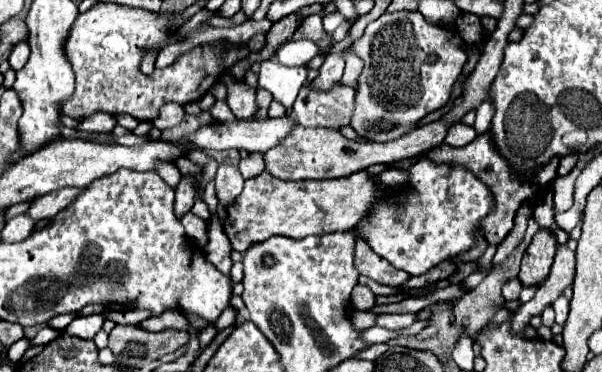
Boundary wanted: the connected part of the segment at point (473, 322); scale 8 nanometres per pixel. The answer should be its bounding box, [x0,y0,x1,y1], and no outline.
[454,217,540,341]

